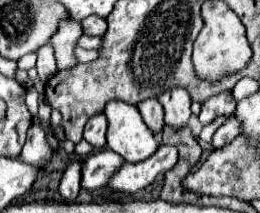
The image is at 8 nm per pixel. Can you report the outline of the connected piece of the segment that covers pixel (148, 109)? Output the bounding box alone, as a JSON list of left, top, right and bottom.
[137,99,165,133]

